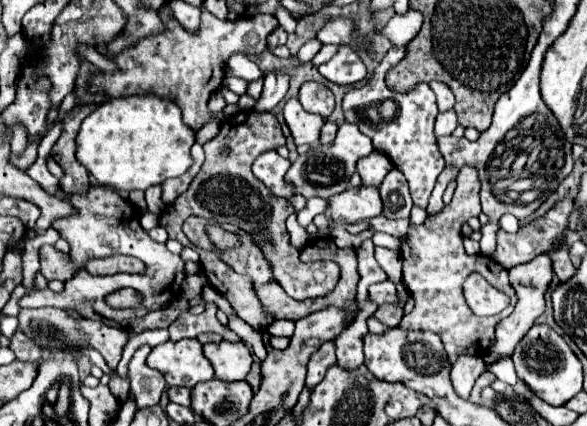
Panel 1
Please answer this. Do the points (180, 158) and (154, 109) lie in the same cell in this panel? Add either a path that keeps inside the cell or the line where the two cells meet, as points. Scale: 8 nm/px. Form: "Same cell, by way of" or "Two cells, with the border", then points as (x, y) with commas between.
Same cell, by way of (164, 135)

